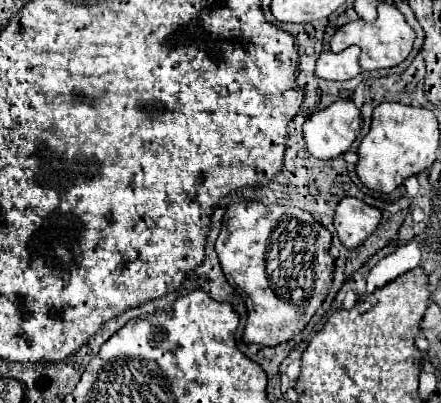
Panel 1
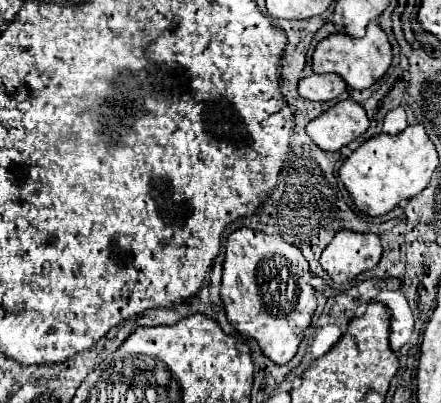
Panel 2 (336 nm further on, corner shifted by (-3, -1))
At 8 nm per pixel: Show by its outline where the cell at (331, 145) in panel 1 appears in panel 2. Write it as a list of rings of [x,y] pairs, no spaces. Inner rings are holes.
[[[344,99],[312,119],[306,125],[306,133],[322,151],[338,151],[364,135],[368,125],[364,107],[352,99]]]

